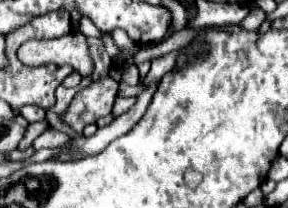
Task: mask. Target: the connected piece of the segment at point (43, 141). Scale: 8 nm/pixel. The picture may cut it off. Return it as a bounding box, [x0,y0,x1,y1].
[34,128,70,150]

